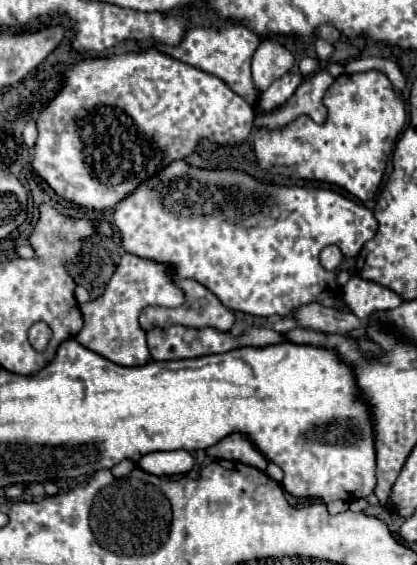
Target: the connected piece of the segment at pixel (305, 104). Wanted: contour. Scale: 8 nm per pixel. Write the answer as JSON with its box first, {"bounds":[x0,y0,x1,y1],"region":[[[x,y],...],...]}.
{"bounds":[254,71,334,129],"region":[[[318,71],[316,75],[302,81],[302,85],[294,91],[294,95],[274,111],[258,113],[254,119],[254,127],[258,129],[282,129],[290,125],[290,121],[298,119],[300,115],[308,115],[316,123],[326,121],[326,107],[322,97],[326,89],[334,83],[334,77],[328,71]]]}

